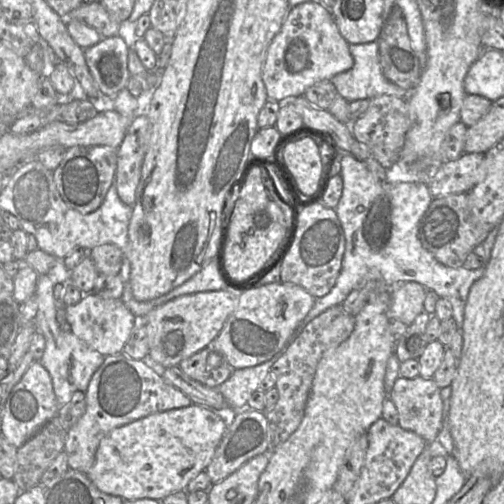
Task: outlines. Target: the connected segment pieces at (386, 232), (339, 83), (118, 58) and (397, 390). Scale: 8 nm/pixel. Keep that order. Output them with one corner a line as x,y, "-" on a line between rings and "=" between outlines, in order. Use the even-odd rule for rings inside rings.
386,196
373,202
363,224
366,242
374,250
382,249
388,242
392,229
391,206
=
377,41
349,44
354,59
351,69
331,78
338,93
347,101
369,99
380,95
407,98
409,92
388,81
382,73
=
118,35
102,38
99,43
84,50
86,64
103,97
114,98
127,87
131,77
128,70
129,50
126,41
=
399,376
388,398
398,411
398,425
432,443
443,424
443,401
433,379

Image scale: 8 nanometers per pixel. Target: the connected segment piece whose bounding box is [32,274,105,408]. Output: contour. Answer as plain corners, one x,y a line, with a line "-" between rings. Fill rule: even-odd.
47,274
39,275
34,296
32,296
35,297
38,304
37,314
33,321
36,333
42,334
46,341
44,354
39,361
52,378
54,393
59,408
61,408
72,399
75,392
86,392
92,375
102,365
105,356
92,349
72,332
61,331
56,320
56,310
59,305
56,304
54,299
55,285

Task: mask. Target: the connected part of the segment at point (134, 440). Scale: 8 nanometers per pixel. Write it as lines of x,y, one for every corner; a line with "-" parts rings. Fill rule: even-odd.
192,403
188,407
150,414
117,427
100,441
95,462
87,476
101,492
118,496
124,501
162,501
172,493
185,491
188,483
205,471
227,430
226,419
223,412

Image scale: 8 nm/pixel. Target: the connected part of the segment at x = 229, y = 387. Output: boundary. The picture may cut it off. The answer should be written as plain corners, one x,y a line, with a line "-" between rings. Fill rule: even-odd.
280,351
270,360
257,366
233,370
230,377
216,388
222,394
232,412
247,407
249,398
258,389
272,365
283,353
284,351

